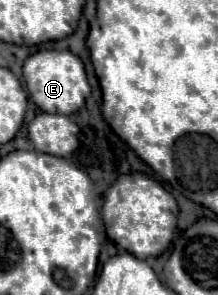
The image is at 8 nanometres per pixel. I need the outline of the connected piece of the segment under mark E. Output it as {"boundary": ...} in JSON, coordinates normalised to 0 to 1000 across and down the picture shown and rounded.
{"boundary":[[[193,166],[147,180],[101,227],[119,302],[147,329],[147,342],[211,383],[284,383],[330,390],[367,363],[385,363],[394,329],[413,322],[413,288],[394,275],[385,220],[376,207],[321,180],[321,173],[266,173],[266,166]]]}

